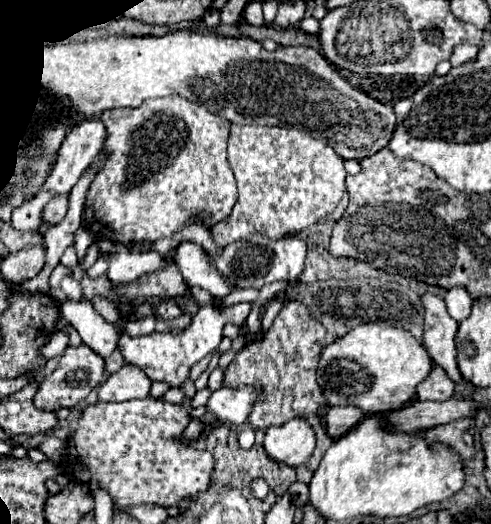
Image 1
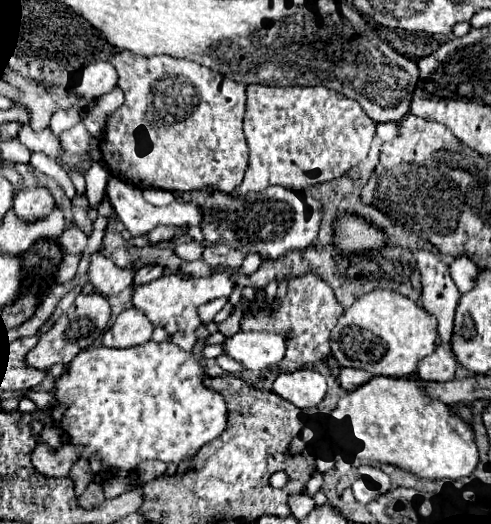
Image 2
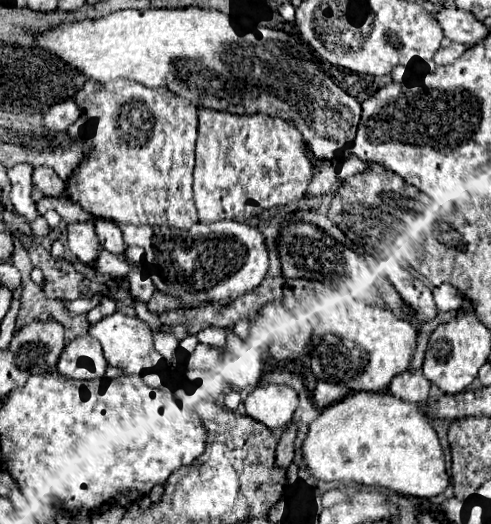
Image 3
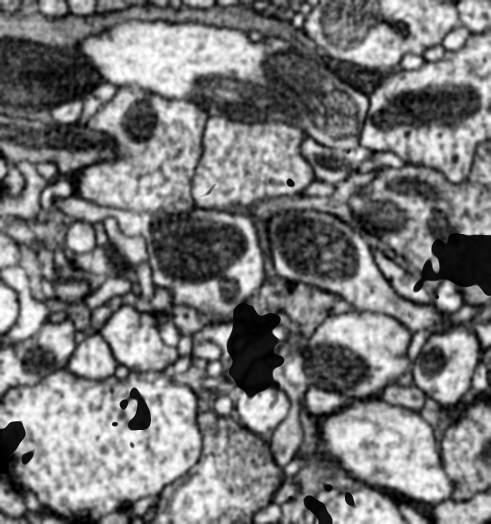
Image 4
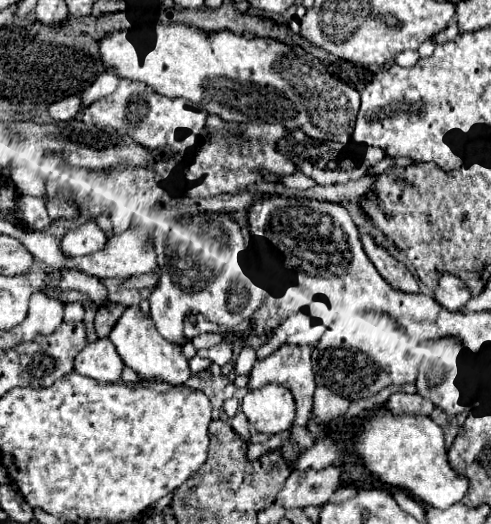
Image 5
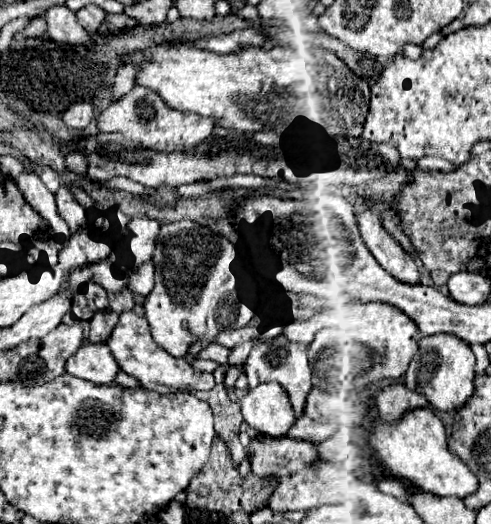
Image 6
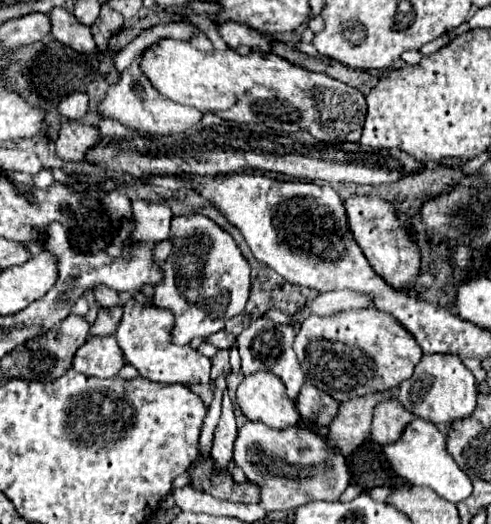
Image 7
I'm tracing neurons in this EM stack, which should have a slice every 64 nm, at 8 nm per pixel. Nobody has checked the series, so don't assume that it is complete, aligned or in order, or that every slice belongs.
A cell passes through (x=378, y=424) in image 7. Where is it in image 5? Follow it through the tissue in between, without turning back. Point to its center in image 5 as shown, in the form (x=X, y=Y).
(x=400, y=403)

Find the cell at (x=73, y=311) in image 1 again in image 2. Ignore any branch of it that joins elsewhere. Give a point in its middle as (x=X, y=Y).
(x=109, y=280)

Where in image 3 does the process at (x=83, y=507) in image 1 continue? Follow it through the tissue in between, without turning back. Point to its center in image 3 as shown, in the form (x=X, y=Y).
(x=1, y=510)

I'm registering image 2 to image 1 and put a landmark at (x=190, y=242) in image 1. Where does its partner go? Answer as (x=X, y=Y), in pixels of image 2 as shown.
(x=205, y=200)

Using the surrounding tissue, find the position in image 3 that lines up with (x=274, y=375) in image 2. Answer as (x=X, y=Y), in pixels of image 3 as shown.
(x=246, y=396)

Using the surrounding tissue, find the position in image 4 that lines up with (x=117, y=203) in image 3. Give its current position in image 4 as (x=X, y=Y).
(x=115, y=195)

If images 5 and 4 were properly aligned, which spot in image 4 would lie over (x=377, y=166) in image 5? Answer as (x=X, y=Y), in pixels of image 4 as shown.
(x=384, y=169)

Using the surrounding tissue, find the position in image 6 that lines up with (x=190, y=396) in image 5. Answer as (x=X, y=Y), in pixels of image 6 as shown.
(x=189, y=401)

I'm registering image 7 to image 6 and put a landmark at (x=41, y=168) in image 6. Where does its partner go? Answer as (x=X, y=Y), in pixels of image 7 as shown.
(x=26, y=162)

